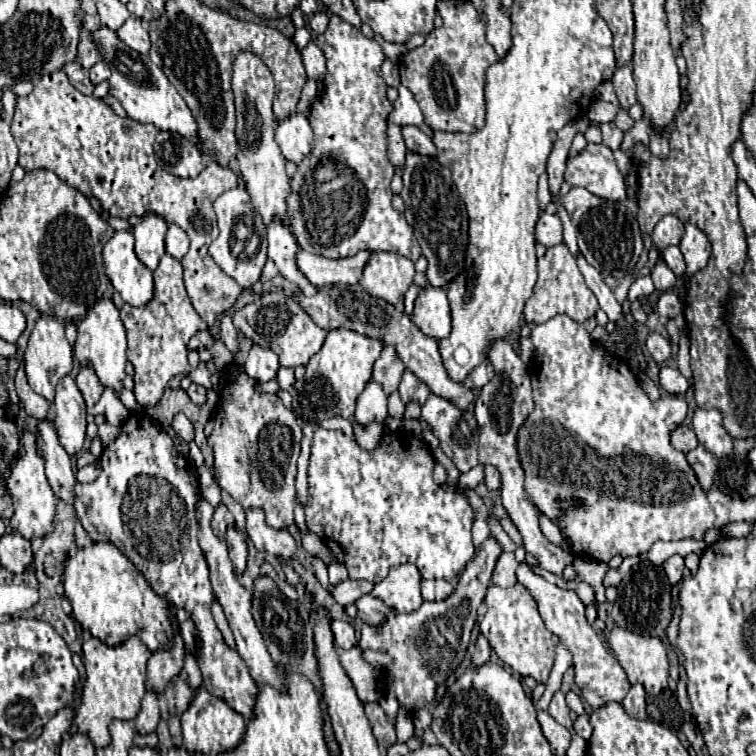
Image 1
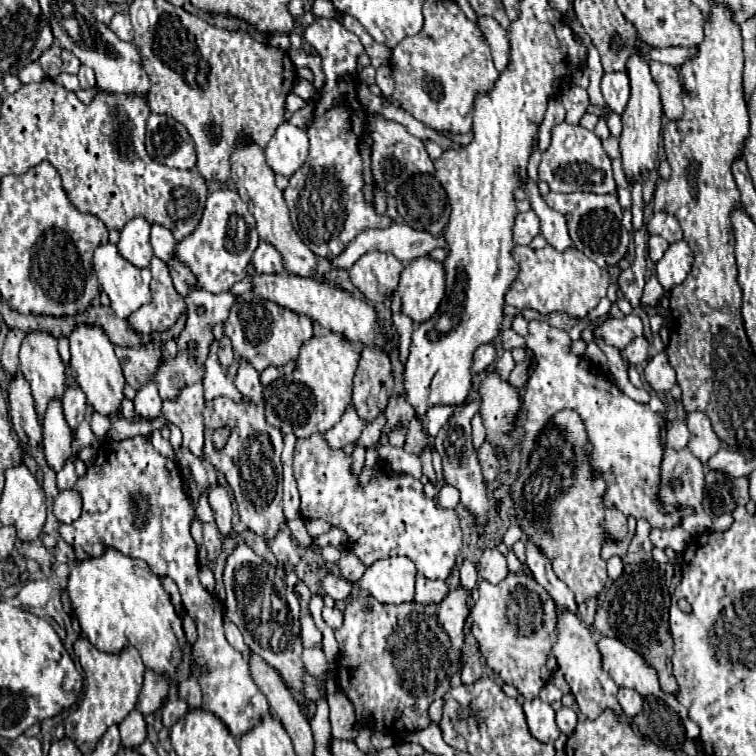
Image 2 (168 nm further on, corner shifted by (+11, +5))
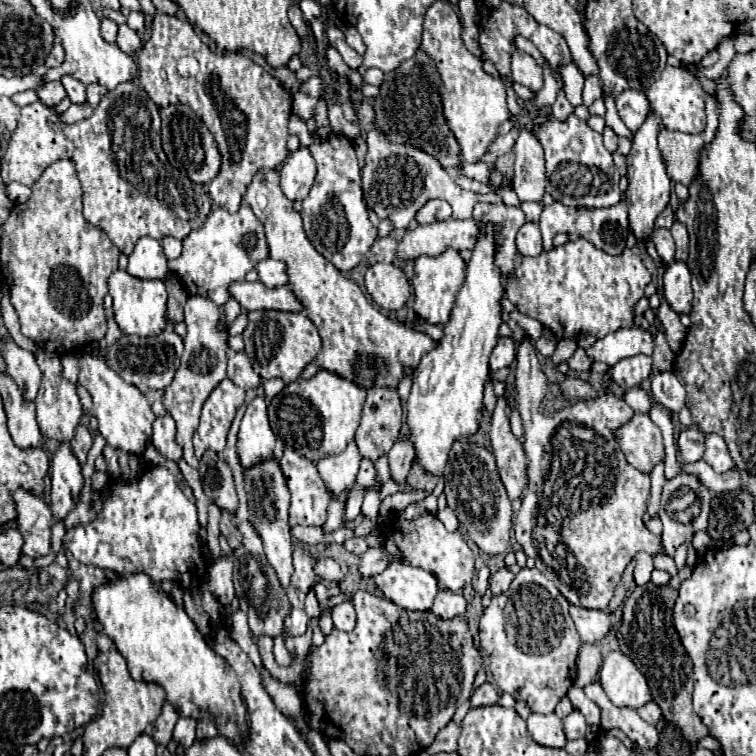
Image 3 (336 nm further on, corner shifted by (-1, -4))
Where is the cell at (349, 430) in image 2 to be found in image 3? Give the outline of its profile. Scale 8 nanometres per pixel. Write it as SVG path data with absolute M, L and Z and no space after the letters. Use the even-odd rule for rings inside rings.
M350 442L344 452L336 456L326 456L316 464L320 478L324 480L324 484L332 494L338 494L344 488L352 486L358 474L358 466L360 466L360 452L356 448L356 442Z

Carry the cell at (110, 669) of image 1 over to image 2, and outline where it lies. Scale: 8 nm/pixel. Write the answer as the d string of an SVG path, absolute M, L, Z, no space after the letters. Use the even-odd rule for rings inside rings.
M80 637L74 643L74 653L84 669L86 687L84 687L84 697L78 709L74 709L68 715L64 725L66 725L66 735L76 743L76 747L84 755L90 755L98 739L106 733L106 729L110 725L118 725L132 709L136 709L146 667L140 659L140 653L134 647L126 647L122 653L116 653L116 655L104 653L96 649L86 637Z

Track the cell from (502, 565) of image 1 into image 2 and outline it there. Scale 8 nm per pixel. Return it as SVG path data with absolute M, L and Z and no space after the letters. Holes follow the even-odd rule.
M486 549L478 563L478 573L482 575L482 579L486 579L494 585L500 583L508 575L506 557L498 549Z

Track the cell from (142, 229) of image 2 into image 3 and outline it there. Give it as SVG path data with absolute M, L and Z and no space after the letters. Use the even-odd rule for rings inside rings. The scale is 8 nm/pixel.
M140 238L128 256L128 268L136 278L164 278L168 274L168 260L158 240L154 238Z

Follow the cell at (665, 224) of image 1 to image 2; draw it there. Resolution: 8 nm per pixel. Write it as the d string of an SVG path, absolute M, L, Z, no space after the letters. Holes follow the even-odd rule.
M654 213L646 225L650 235L662 235L668 243L680 241L682 239L682 231L678 221L670 215L670 213Z

